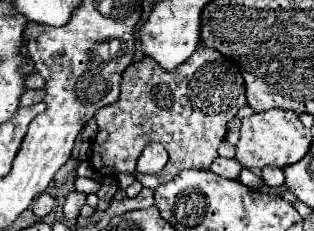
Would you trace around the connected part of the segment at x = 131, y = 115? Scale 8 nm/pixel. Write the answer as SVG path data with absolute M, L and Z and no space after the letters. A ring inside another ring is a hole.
M198 47L198 51L194 51L194 55L186 63L182 63L170 73L162 71L152 59L144 57L142 61L132 63L124 73L124 79L120 85L120 99L96 111L94 119L98 123L98 135L92 143L90 163L94 171L100 175L114 177L119 173L128 173L128 175L134 175L144 187L156 189L158 185L172 181L184 169L208 169L212 161L218 157L218 145L224 141L224 135L226 135L226 123L238 113L242 105L246 105L244 79L238 69L228 67L226 57L220 55L216 49ZM150 143L164 145L164 149L168 151L168 163L164 165L162 171L154 175L144 175L136 171L136 161L142 149Z

